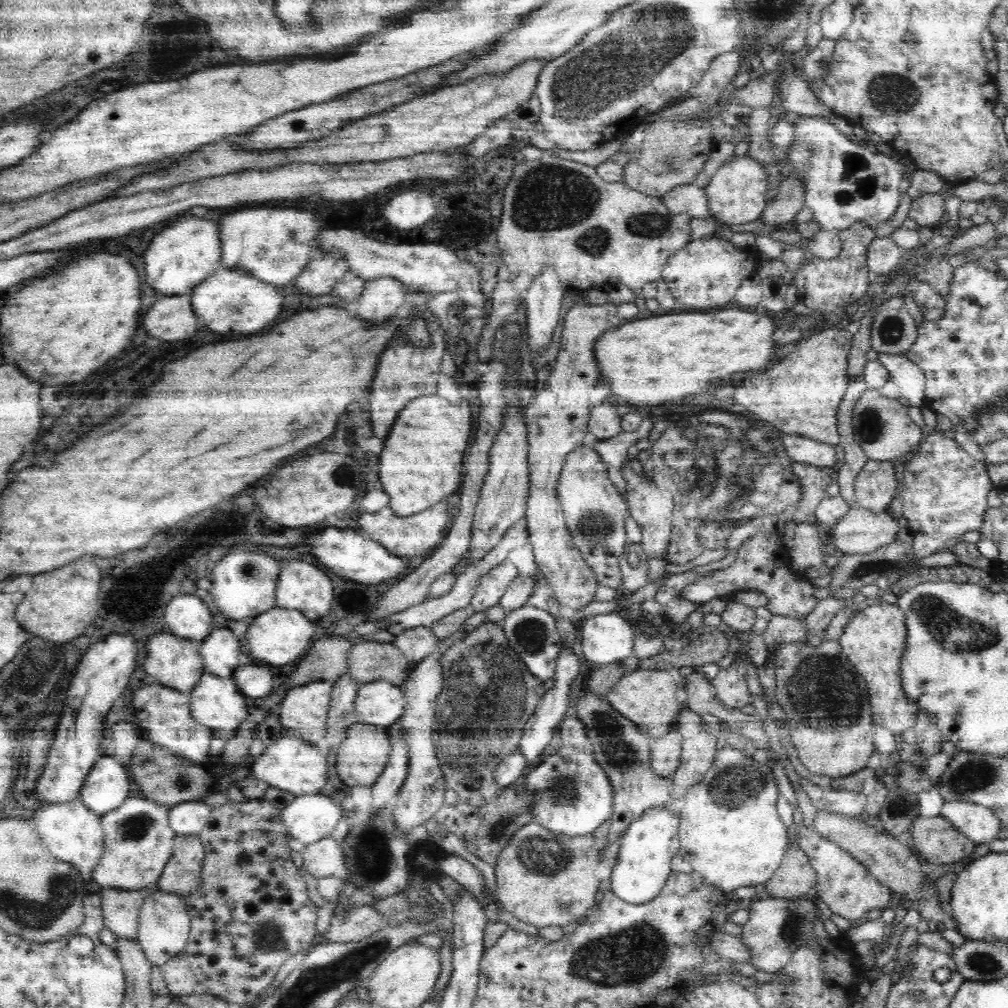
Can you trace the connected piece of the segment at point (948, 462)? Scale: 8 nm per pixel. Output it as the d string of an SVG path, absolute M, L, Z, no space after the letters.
M941 431L925 437L913 453L909 461L900 460L904 468L905 484L901 515L909 522L907 530L911 534L911 556L924 558L942 550L945 542L951 538L960 539L965 532L979 530L984 522L984 512L989 508L988 494L994 487L986 463L972 458L963 448L960 448L959 444L956 444L955 439L946 437Z

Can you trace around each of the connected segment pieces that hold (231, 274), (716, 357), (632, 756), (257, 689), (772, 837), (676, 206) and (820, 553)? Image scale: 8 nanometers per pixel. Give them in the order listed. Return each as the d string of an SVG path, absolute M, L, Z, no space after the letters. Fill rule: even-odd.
M221 268L210 275L204 282L195 286L191 292L192 310L204 318L204 324L222 334L250 334L266 324L270 324L270 318L276 318L282 310L282 296L270 283L264 282L246 272ZM230 310L244 310L244 316L232 316Z
M718 310L718 312L680 312L680 314L664 314L652 316L644 320L632 320L620 328L608 329L604 336L596 340L594 356L600 366L601 378L609 378L611 394L622 398L628 404L638 406L656 406L682 398L688 394L696 394L700 390L708 390L712 382L722 376L762 368L772 360L772 352L778 352L772 341L774 322L764 314L754 314L756 310Z
M585 690L579 696L576 704L576 717L586 727L589 740L588 751L598 765L604 770L613 790L613 813L610 820L610 833L605 841L601 842L600 862L603 862L605 852L620 842L625 830L630 824L640 818L646 809L666 807L672 802L668 791L669 778L660 778L654 774L651 766L652 738L636 727L636 724L617 712L607 698L603 699L590 690Z
M246 659L232 676L239 692L246 697L268 696L274 686L274 674L266 666L250 666Z
M725 746L721 750L717 750L713 766L708 769L708 772L704 775L704 780L702 780L700 784L692 786L692 788L684 794L684 806L679 813L679 841L682 848L680 848L678 854L682 855L684 860L694 869L696 877L718 887L724 894L732 894L734 890L742 888L742 886L756 886L757 884L765 883L769 878L772 878L772 875L780 868L781 860L791 846L788 843L788 830L782 823L778 811L776 811L778 796L778 785L774 773L768 764L760 764L760 762L753 760L752 757L745 756L742 750L737 750L730 746Z
M694 183L672 188L670 192L663 194L660 200L668 207L671 214L683 214L690 218L712 218L708 207L708 198L705 189Z
M810 522L797 523L795 526L794 545L788 550L788 566L792 572L803 575L804 570L815 566L824 573L833 575L833 568L824 563L825 551L822 550L822 541L818 537L816 524Z

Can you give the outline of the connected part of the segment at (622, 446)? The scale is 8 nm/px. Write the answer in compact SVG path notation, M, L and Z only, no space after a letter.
M643 420L636 430L621 431L618 436L606 440L599 440L592 444L592 449L600 453L602 460L613 467L622 467L628 460L628 448L634 446L641 438L646 438L652 432L652 420Z

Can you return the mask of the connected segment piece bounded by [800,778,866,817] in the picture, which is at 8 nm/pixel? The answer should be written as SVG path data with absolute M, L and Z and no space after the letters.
M800 778L800 784L818 811L848 817L865 816L866 795L848 790L834 790L829 785L816 785Z

